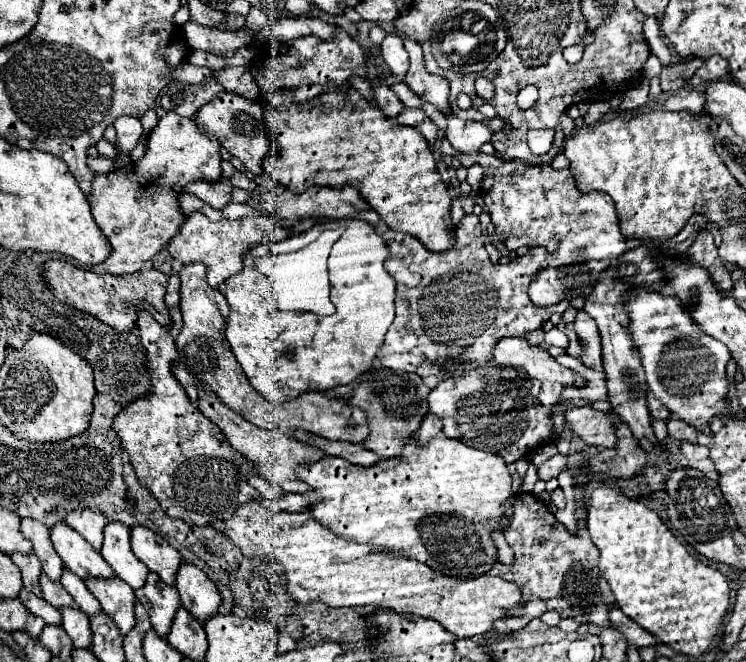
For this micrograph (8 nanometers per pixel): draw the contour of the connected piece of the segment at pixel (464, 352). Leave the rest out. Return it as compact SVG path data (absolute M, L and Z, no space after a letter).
M465 215L459 222L461 227L456 227L454 231L454 250L450 250L446 254L432 254L432 252L424 250L422 242L416 238L402 240L402 236L408 236L408 234L394 232L394 230L384 232L382 238L390 250L388 260L386 260L386 270L396 282L396 318L386 334L384 346L378 352L378 360L382 362L382 366L400 370L400 372L414 372L422 378L432 376L432 374L444 376L448 372L448 368L442 368L442 362L440 362L444 356L442 352L448 352L448 350L440 350L440 346L444 346L444 344L456 348L456 350L450 350L454 354L448 354L448 356L460 358L464 362L484 364L492 358L492 348L498 344L498 340L506 338L506 336L520 336L530 342L542 342L542 328L552 314L562 315L564 310L570 306L578 311L583 310L584 299L579 296L573 298L573 302L563 300L552 305L552 308L548 308L548 310L540 310L538 306L532 306L526 290L528 290L532 276L537 274L542 262L546 262L546 250L541 246L534 247L527 254L513 259L506 265L494 264L482 243L479 223L478 216Z

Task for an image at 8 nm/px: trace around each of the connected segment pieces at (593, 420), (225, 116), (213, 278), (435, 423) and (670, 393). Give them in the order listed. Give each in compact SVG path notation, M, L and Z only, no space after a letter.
M574 406L566 412L566 420L570 424L570 430L586 444L598 448L614 448L618 442L616 424L622 422L622 418L612 412L594 410L592 406Z
M220 92L212 102L208 102L206 106L202 106L198 110L196 124L202 130L212 132L218 138L220 146L226 148L234 158L240 158L240 162L246 166L246 170L250 170L254 176L260 174L260 160L264 160L272 152L278 154L278 144L268 134L268 124L260 110L260 104L250 102L238 94Z
M194 212L186 216L184 224L180 226L178 234L172 236L168 242L168 252L174 260L182 264L200 262L206 266L206 280L212 288L218 288L226 278L234 276L242 270L244 252L260 242L282 242L288 238L288 230L276 224L270 216L256 216L256 218L242 218L242 220L220 220L210 222L204 214Z
M428 414L428 416L424 418L424 422L422 422L422 426L418 428L418 432L416 432L414 438L424 446L424 444L428 444L432 438L436 438L440 432L442 432L442 422L440 422L440 418L436 418L434 414Z
M640 288L638 294L626 302L626 312L630 316L630 334L640 350L652 394L662 400L672 412L672 418L684 420L696 430L710 434L710 420L728 414L728 348L704 334L678 298L666 298L660 292Z

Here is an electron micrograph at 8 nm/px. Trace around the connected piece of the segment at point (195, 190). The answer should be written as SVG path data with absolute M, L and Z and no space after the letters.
M222 178L220 182L214 184L204 184L204 182L192 182L186 186L186 192L198 196L206 204L210 204L216 210L222 210L232 202L232 184L230 180Z

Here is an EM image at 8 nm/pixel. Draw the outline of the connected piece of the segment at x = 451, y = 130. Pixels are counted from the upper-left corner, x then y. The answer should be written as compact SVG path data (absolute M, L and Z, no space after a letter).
M456 116L446 118L448 130L446 140L458 150L458 152L478 152L478 148L492 140L492 130L476 120L460 120Z

